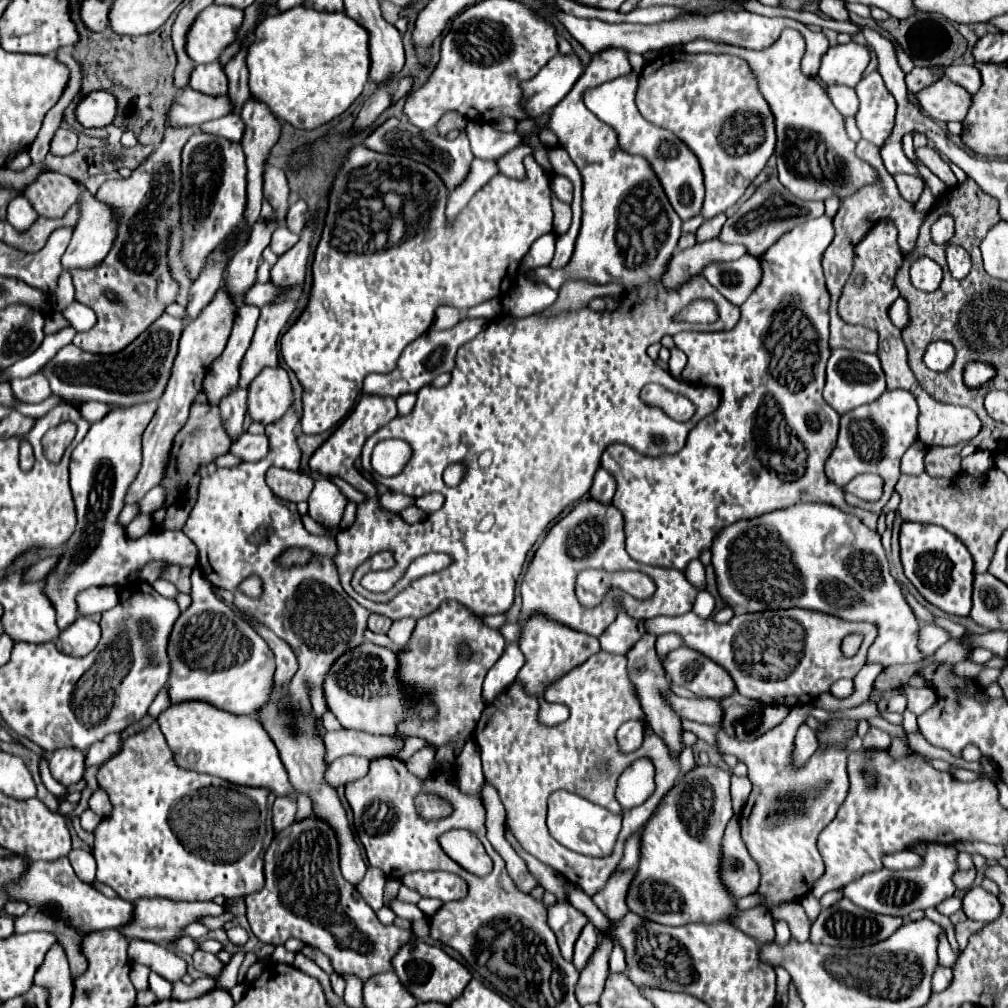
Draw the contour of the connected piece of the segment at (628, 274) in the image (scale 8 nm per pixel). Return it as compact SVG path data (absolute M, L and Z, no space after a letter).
M606 48L594 54L584 68L580 80L572 86L572 92L564 96L560 104L550 110L546 128L558 136L562 148L568 150L572 162L582 176L582 202L584 218L576 238L576 248L570 262L560 268L538 268L530 276L544 278L548 286L558 290L568 280L586 280L590 284L616 282L622 290L634 290L650 280L660 280L668 270L682 220L668 204L668 198L654 176L652 168L642 156L630 156L620 150L616 132L598 120L582 100L584 90L604 84L632 72L628 52L622 48Z

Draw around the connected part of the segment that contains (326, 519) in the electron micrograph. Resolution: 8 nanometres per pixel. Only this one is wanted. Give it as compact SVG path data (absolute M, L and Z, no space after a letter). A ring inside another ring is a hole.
M318 478L314 484L314 490L308 498L310 504L310 516L316 522L322 522L336 534L338 530L332 526L338 526L344 514L344 508L348 504L348 498L342 494L342 490L330 480L330 478Z

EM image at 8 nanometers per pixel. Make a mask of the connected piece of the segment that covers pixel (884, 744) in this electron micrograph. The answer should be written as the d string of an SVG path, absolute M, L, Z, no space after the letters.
M870 726L870 730L868 730L868 734L864 736L864 744L862 744L862 748L888 748L890 746L890 742L892 742L892 738L888 736L888 732L884 732L884 730L880 730L880 728L876 728L876 726Z

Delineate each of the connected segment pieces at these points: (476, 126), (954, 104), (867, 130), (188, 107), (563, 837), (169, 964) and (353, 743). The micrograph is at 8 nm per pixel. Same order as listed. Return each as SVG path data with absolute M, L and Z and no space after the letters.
M477 119L468 121L466 133L474 156L484 160L498 160L506 152L524 144L524 136L518 130L501 132L490 126L489 122Z
M940 78L936 84L924 88L924 92L918 92L916 100L920 110L940 122L962 122L970 108L970 94L948 78Z
M878 72L866 74L856 86L860 108L856 112L856 126L862 132L862 138L882 146L894 128L896 102L894 96L886 90L884 80Z
M186 88L184 92L176 94L168 110L168 120L174 126L200 126L204 122L222 118L232 110L234 110L234 104L230 102L228 94L208 96L192 88Z
M558 790L548 798L548 830L562 846L586 854L586 856L608 856L620 832L620 814L612 814L602 806L596 806L572 792Z
M130 940L128 947L128 958L133 964L144 964L152 972L160 974L168 982L178 982L186 974L186 960L170 952L168 948L152 942L142 940Z
M338 730L328 732L324 736L326 744L326 760L328 764L340 756L356 754L366 756L368 760L376 760L380 756L396 756L404 744L404 738L390 738L390 736L370 736L358 730Z

